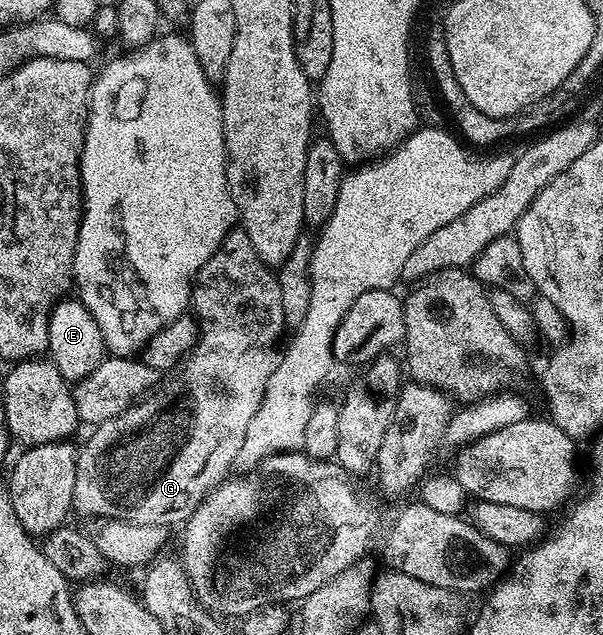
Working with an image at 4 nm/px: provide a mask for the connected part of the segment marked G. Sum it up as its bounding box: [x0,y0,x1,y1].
[72,227,286,527]

